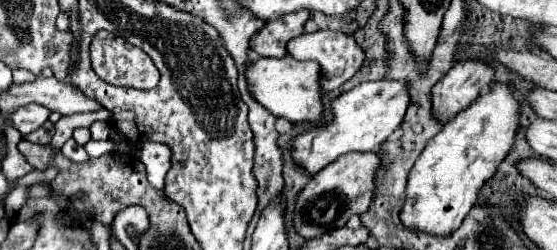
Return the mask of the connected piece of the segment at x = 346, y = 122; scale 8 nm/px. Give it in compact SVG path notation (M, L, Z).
M369 81L339 95L331 101L331 119L291 139L289 153L297 167L315 175L339 155L359 151L377 151L381 143L403 123L409 99L407 89L399 81Z

